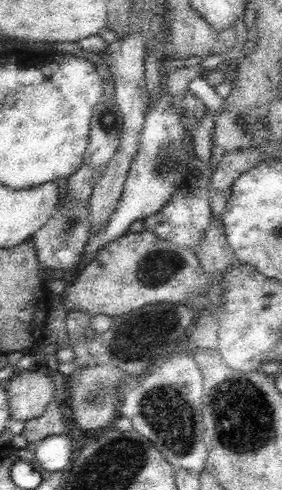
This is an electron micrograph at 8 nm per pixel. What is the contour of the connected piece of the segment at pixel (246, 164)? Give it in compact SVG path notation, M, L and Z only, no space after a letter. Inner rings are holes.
M257 149L226 151L217 164L216 170L212 171L210 184L216 189L215 194L226 194L241 173L256 167L256 164L261 161Z

